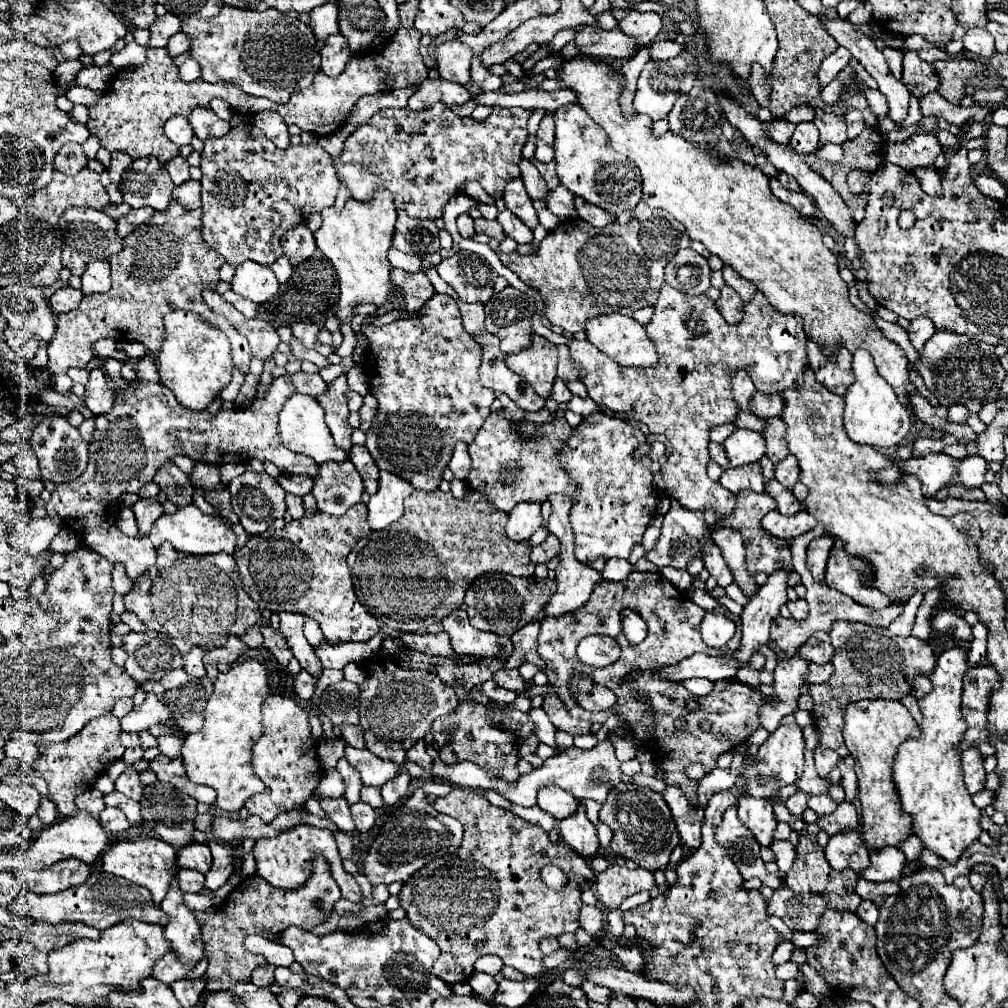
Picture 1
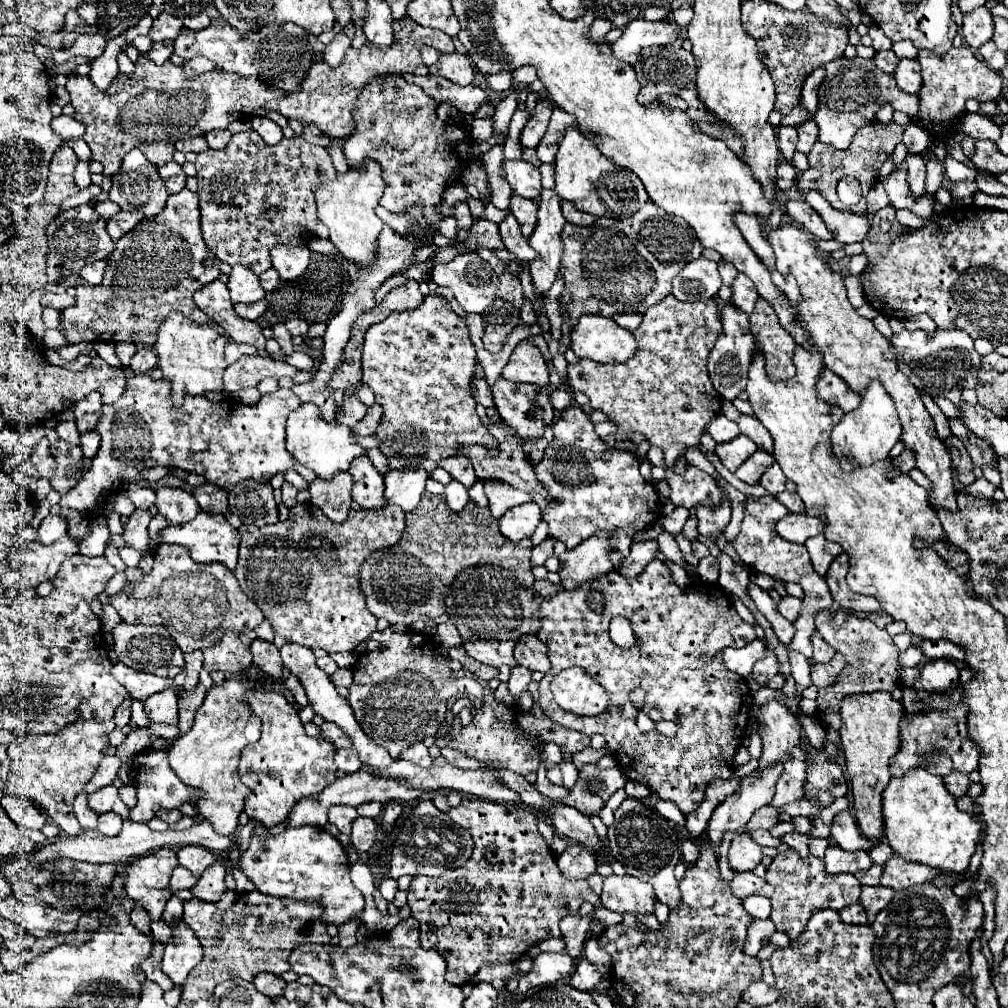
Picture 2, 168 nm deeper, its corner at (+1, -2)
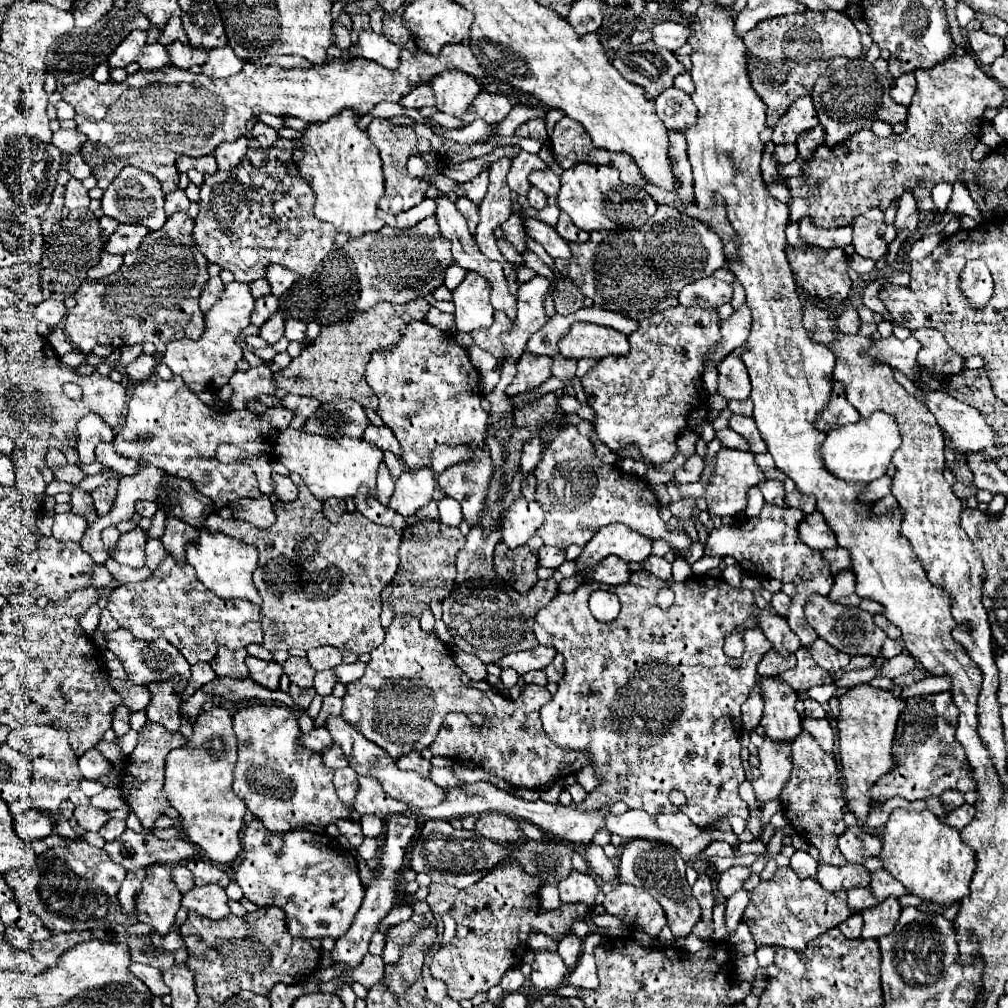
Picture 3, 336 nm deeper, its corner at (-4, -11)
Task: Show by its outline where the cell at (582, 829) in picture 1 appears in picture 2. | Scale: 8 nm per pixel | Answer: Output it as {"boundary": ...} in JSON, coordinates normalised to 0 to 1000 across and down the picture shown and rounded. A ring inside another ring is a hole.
{"boundary":[[[566,837],[563,843],[553,851],[553,859],[557,867],[564,873],[580,873],[592,863],[592,851],[582,841],[576,841],[576,837]]]}

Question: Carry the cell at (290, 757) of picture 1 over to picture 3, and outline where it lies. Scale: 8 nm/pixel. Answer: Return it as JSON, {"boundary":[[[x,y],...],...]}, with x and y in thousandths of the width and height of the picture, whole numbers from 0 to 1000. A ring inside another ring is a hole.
{"boundary":[[[246,699],[236,703],[232,725],[236,731],[236,757],[230,783],[264,822],[284,826],[304,818],[325,820],[335,813],[347,813],[347,803],[335,793],[329,779],[331,765],[321,759],[317,747],[296,737],[298,721],[288,701]]]}

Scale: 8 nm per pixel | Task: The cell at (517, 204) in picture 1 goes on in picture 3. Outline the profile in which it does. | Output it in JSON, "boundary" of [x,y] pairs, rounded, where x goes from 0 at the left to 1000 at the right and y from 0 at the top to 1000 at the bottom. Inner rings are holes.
{"boundary":[[[520,215],[520,227],[522,227],[522,231],[524,231],[524,235],[528,235],[532,241],[536,241],[542,249],[544,249],[544,253],[548,255],[548,257],[552,257],[552,255],[565,255],[565,245],[563,245],[563,241],[552,231],[552,227],[550,225],[546,225],[546,223],[542,223],[540,219],[536,219],[536,217],[528,217],[528,215]]]}

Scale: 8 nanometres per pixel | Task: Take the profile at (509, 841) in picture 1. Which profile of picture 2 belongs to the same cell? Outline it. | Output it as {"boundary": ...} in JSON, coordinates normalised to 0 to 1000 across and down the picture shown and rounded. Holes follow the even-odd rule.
{"boundary":[[[461,792],[455,802],[445,804],[445,810],[457,821],[463,821],[471,833],[465,857],[434,871],[414,869],[406,879],[408,909],[434,919],[434,942],[441,948],[441,972],[445,976],[459,978],[477,958],[513,954],[535,933],[557,929],[555,913],[570,907],[578,895],[596,899],[582,873],[561,873],[557,869],[527,804]]]}

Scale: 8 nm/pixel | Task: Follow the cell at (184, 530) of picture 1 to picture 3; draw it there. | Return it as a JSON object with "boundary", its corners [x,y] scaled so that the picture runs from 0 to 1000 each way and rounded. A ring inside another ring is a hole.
{"boundary":[[[204,525],[198,527],[198,533],[185,541],[185,557],[192,561],[196,574],[212,586],[216,592],[240,592],[258,600],[260,594],[250,578],[250,568],[256,561],[256,547],[252,541],[244,541],[238,535],[226,533],[222,529],[208,529]]]}

